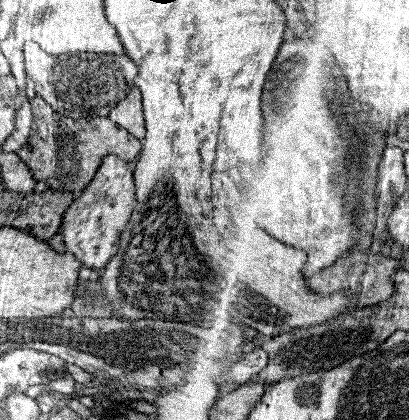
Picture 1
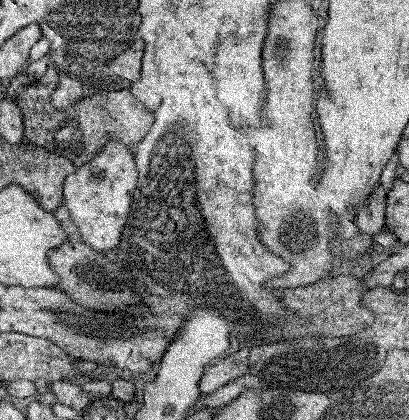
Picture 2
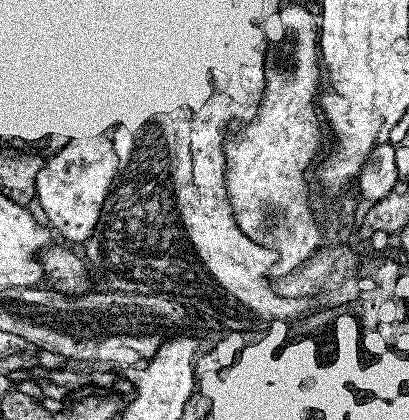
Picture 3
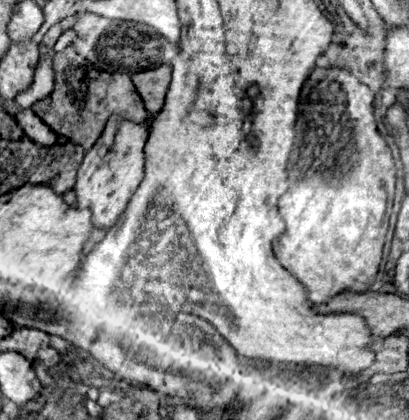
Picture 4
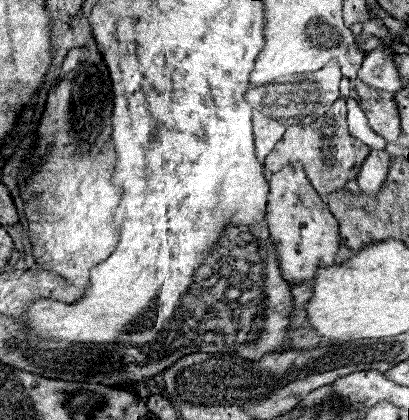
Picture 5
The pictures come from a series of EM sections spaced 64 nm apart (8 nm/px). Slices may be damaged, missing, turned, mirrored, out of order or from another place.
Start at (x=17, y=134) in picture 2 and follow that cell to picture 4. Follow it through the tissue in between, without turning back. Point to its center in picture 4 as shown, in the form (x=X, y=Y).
(x=42, y=136)

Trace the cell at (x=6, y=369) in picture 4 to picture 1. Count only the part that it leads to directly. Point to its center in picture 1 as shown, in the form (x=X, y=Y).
(x=24, y=412)

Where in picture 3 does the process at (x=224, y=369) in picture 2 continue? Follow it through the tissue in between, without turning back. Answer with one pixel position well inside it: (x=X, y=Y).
(x=210, y=365)

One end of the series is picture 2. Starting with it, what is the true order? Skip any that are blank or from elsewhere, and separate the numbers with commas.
2, 3, 1, 5, 4

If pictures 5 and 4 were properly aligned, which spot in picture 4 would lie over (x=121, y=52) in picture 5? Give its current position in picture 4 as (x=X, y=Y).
(x=284, y=61)

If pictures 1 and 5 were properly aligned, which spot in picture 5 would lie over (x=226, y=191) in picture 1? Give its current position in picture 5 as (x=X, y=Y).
(x=154, y=182)

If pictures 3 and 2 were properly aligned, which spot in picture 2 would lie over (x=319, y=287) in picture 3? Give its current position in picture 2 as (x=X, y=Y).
(x=337, y=307)

